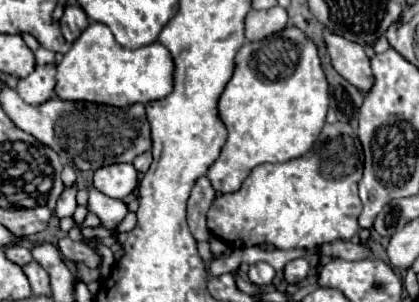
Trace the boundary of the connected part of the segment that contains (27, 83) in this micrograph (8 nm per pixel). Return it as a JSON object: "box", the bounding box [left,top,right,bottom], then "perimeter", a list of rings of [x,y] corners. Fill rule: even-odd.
{"box":[17,66,55,106],"perimeter":[[[37,66],[27,78],[21,78],[17,84],[17,94],[23,102],[39,106],[53,98],[55,88],[55,66]]]}

